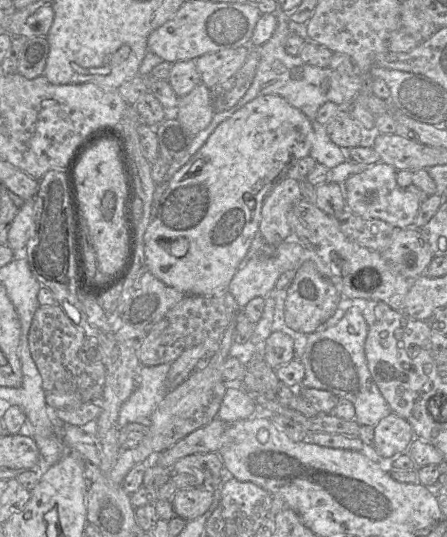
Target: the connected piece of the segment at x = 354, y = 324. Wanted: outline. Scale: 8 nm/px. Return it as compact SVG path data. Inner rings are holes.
M352 305L335 326L319 328L309 334L304 353L300 357L305 367L301 385L330 391L338 398L346 398L355 407L357 423L375 427L392 411L368 369L364 350L367 334L368 326L362 315L361 305Z

